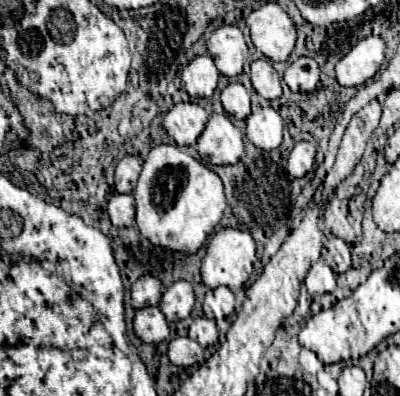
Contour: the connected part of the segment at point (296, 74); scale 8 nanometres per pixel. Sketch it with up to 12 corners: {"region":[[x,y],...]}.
{"region":[[298,57],[284,73],[292,91],[314,91],[318,63]]}

